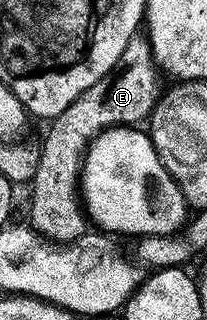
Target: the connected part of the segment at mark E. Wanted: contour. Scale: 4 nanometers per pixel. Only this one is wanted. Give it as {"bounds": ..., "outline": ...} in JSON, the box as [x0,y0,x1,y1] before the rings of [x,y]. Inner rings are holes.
{"bounds":[27,35,162,245],"outline":[[[137,35],[126,43],[126,51],[122,51],[118,63],[114,63],[107,75],[98,79],[94,87],[82,91],[82,95],[62,111],[62,115],[51,118],[49,125],[52,126],[44,137],[44,145],[39,146],[38,171],[30,182],[32,206],[28,209],[27,218],[30,228],[45,241],[68,245],[89,232],[90,221],[82,204],[78,180],[84,154],[92,140],[105,129],[136,127],[147,122],[162,92],[160,80],[162,77],[156,68],[147,36]]]}

